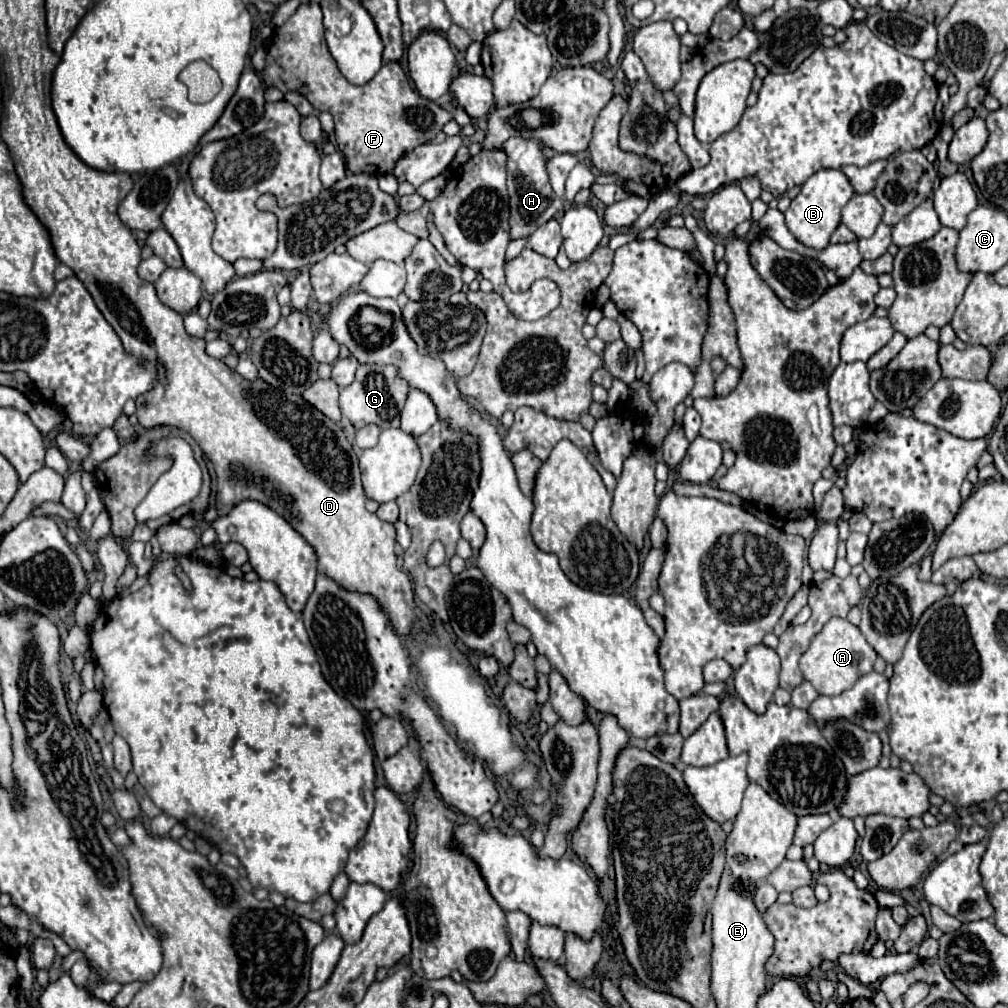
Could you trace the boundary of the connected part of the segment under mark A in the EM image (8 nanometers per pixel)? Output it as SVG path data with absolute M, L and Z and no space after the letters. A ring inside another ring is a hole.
M833 617L815 635L811 647L799 661L799 669L803 673L803 679L809 681L819 691L819 695L839 695L851 689L859 677L867 675L873 669L875 659L877 653L865 641L865 635L859 631L859 627L855 627L847 619Z

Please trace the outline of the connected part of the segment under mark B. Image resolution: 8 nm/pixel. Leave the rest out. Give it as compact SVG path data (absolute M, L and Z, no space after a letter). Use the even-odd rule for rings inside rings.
M821 169L815 175L811 175L799 195L791 201L789 209L785 211L785 221L789 231L795 235L797 241L801 241L803 245L811 247L811 249L825 249L829 245L829 237L835 231L835 227L841 223L841 209L845 207L845 203L853 197L853 187L847 179L847 175L839 169Z

